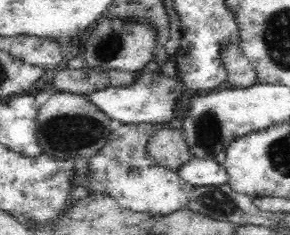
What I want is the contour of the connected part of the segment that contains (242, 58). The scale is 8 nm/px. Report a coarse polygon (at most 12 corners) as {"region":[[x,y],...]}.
{"region":[[239,45],[222,49],[229,87],[258,84],[258,72]]}

